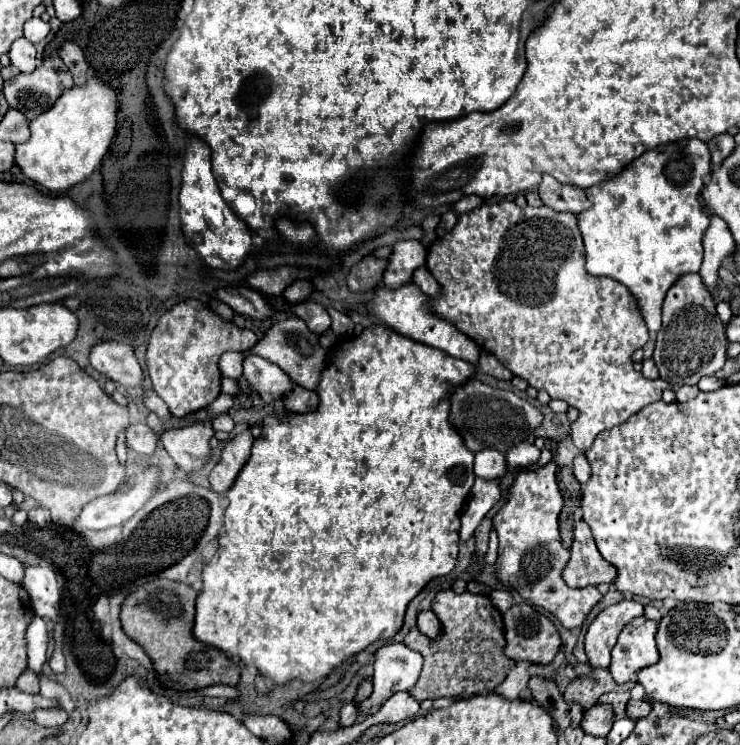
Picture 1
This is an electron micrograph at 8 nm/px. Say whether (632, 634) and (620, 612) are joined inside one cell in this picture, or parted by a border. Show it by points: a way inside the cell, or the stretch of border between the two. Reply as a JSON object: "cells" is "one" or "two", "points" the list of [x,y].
{"cells":"two","points":[[608,668],[611,662],[610,654],[615,643],[617,643],[618,634],[621,633],[627,623],[634,621],[637,617],[644,616]]}

